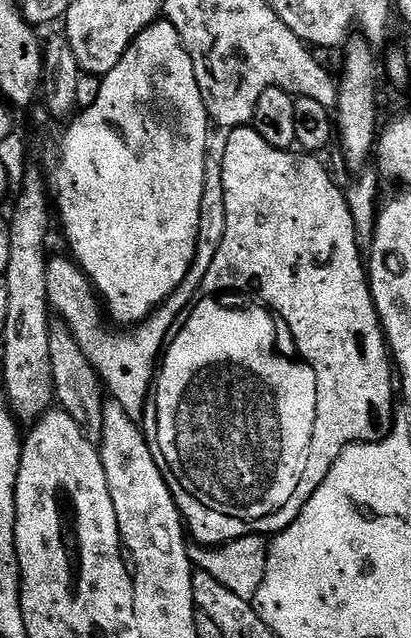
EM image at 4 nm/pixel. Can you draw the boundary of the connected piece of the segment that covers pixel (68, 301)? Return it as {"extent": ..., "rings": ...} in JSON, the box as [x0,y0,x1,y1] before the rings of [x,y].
{"extent":[46,144,227,420],"rings":[[[222,144],[211,145],[206,151],[204,196],[200,208],[198,243],[196,244],[194,262],[190,265],[185,282],[146,321],[137,323],[133,329],[126,328],[119,332],[107,325],[95,291],[86,281],[85,274],[69,257],[66,257],[67,259],[51,257],[46,263],[46,283],[48,284],[51,311],[56,312],[57,317],[70,329],[76,344],[80,346],[84,356],[91,362],[92,368],[101,379],[101,385],[108,391],[109,397],[113,401],[119,402],[124,408],[124,412],[128,412],[128,416],[135,420],[141,419],[141,414],[146,410],[146,401],[150,398],[150,385],[152,387],[155,385],[156,371],[160,366],[160,355],[167,345],[168,335],[175,329],[180,315],[187,309],[188,302],[182,298],[191,297],[190,299],[193,299],[195,297],[196,287],[204,280],[204,276],[220,248],[220,240],[224,240],[227,216],[224,212],[223,156],[224,145]]]}

